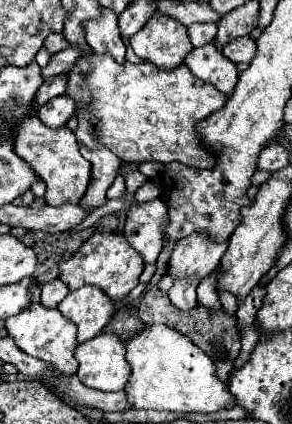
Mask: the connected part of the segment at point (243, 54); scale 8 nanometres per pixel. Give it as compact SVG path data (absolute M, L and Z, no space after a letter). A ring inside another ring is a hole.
M238 37L230 41L222 53L232 61L232 63L250 63L254 53L256 53L256 41L252 37Z

